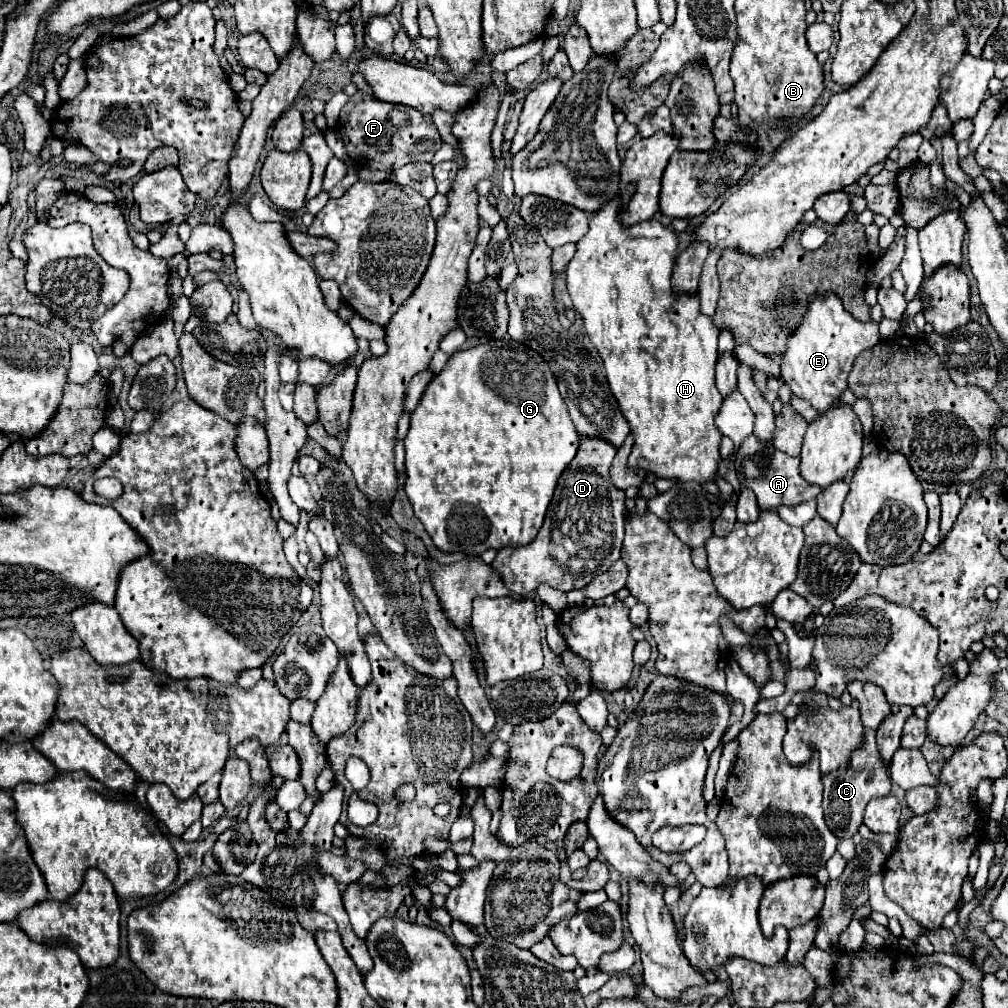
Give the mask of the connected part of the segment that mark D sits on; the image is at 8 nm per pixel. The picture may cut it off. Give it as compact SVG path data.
M580 439L576 457L558 479L546 521L536 539L524 547L500 549L494 559L494 569L512 593L528 597L542 583L560 591L578 589L590 583L596 575L608 571L612 563L620 559L626 521L626 495L610 483L610 463L614 455L616 447L604 439Z

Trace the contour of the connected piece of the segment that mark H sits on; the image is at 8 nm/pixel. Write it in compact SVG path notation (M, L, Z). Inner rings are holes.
M628 183L622 195L616 195L614 199L610 199L610 203L604 203L604 207L600 207L600 211L596 211L590 219L590 231L576 243L576 255L572 257L572 261L568 263L566 269L566 277L568 277L568 293L572 297L574 309L580 313L582 321L584 321L584 329L590 337L590 341L594 343L594 347L598 349L604 367L606 367L606 379L610 385L610 391L614 393L614 397L618 399L618 405L622 409L622 413L626 415L626 421L630 425L630 431L634 435L634 447L632 453L628 457L628 465L638 469L646 469L650 473L656 473L658 477L676 477L678 481L712 481L714 473L716 473L716 465L720 459L718 453L718 443L722 439L722 433L716 429L714 425L714 417L722 405L722 395L716 389L714 383L714 365L716 365L716 357L718 357L718 333L720 329L712 323L712 319L708 315L702 315L700 307L698 307L698 295L674 295L672 289L672 273L674 273L674 261L676 261L676 249L678 249L678 235L672 227L666 227L662 223L658 223L656 219L648 219L648 221L640 221L638 225L626 227L620 219L622 211L626 209L626 203L630 203L630 193L634 193L634 183Z

